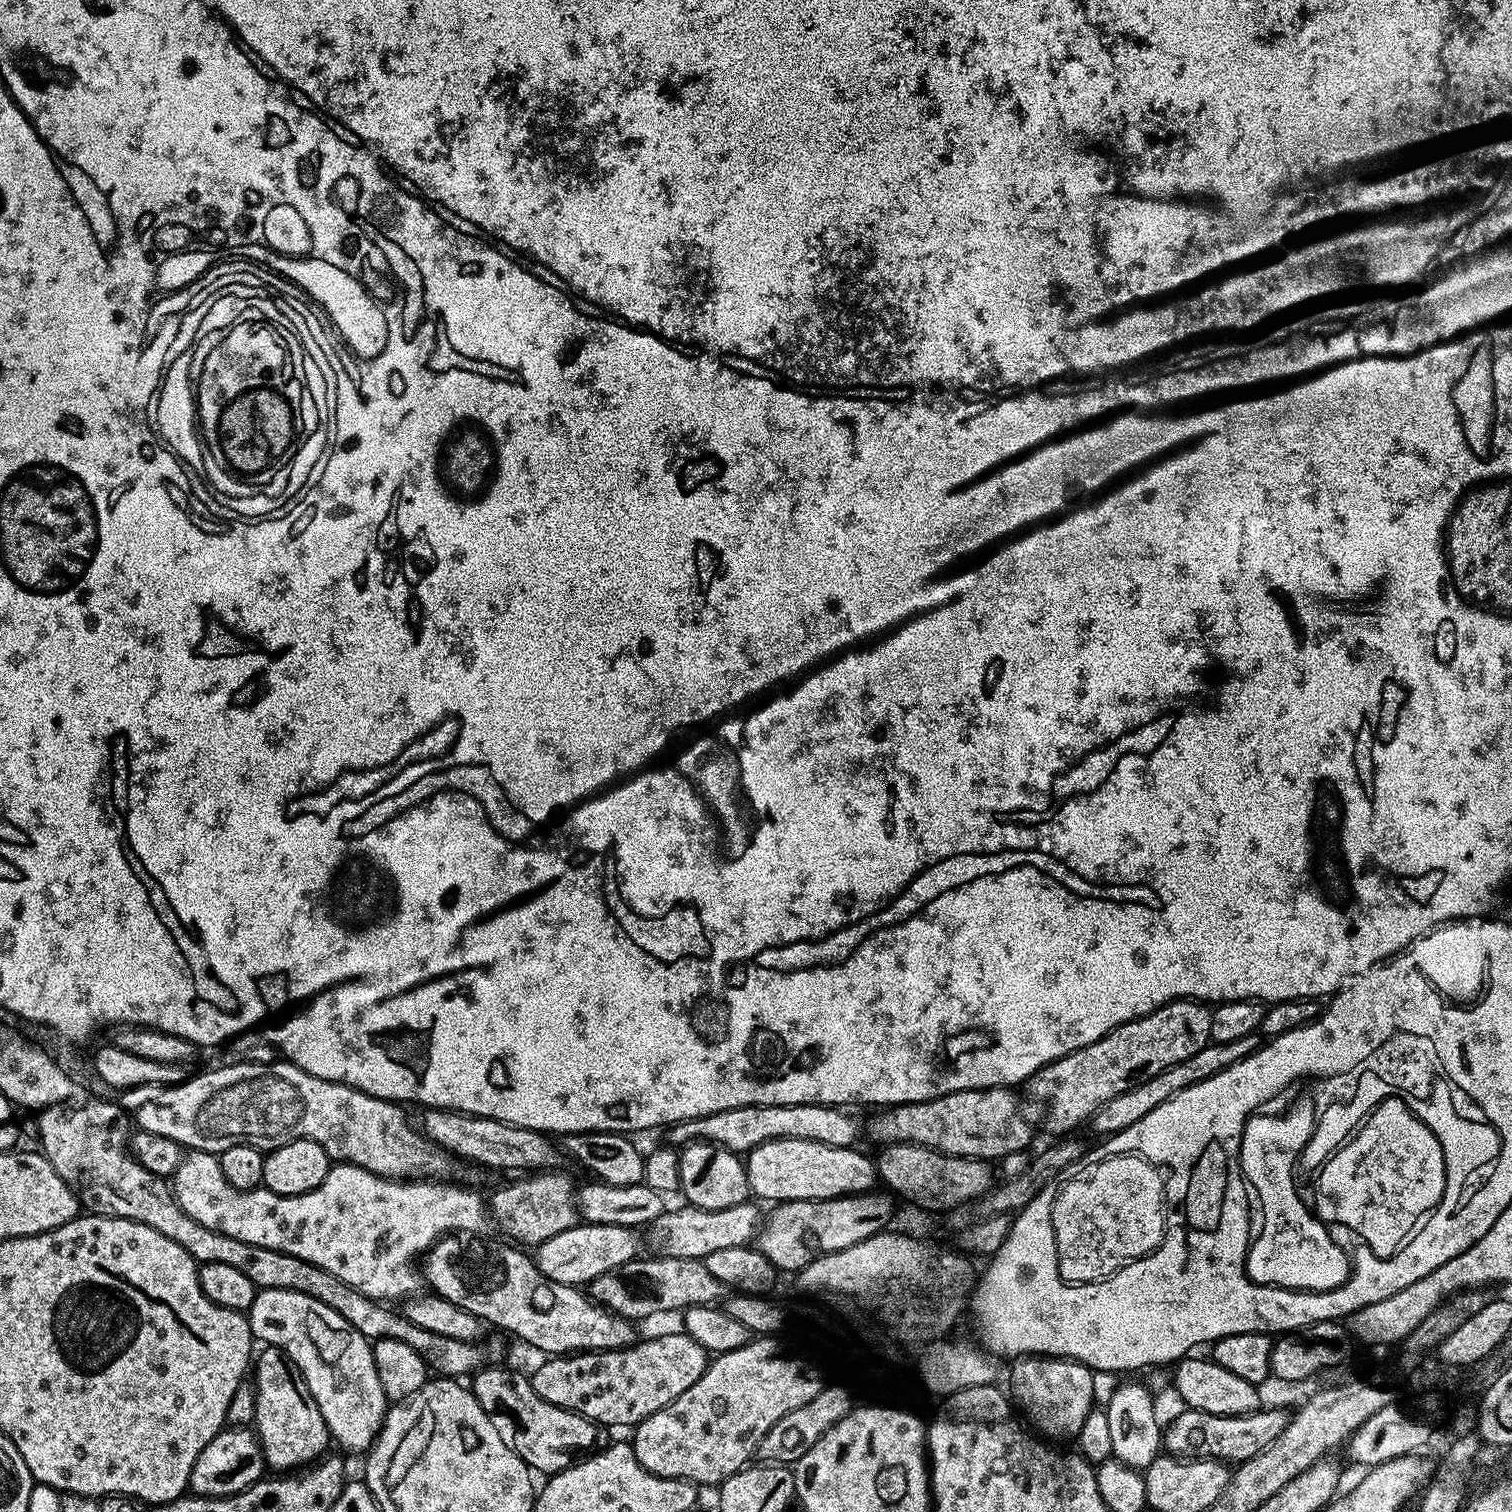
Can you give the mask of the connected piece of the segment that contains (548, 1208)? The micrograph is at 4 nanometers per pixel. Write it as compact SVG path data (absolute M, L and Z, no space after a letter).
M537 1171L520 1178L489 1197L491 1215L496 1216L499 1230L513 1243L526 1248L539 1246L548 1238L568 1230L578 1222L578 1210L574 1201L572 1182L563 1171Z

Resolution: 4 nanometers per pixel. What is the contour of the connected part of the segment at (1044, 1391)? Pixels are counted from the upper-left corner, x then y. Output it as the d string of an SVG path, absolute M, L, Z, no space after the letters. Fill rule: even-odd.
M1038 1354L1015 1357L1011 1364L1011 1395L1021 1411L1024 1410L1032 1421L1037 1422L1041 1435L1064 1434L1079 1429L1094 1406L1095 1375L1087 1365L1064 1357Z

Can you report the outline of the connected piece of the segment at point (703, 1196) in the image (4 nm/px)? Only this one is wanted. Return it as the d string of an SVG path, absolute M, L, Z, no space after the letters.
M697 1141L683 1145L680 1158L679 1189L689 1205L706 1210L724 1210L745 1204L751 1197L746 1164L737 1153L719 1148L717 1144Z

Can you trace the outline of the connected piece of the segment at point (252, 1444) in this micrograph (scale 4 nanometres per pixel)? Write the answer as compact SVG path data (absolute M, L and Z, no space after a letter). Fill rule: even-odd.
M221 1429L200 1452L188 1476L189 1491L196 1496L220 1499L236 1496L263 1477L266 1458L256 1434L249 1429Z

